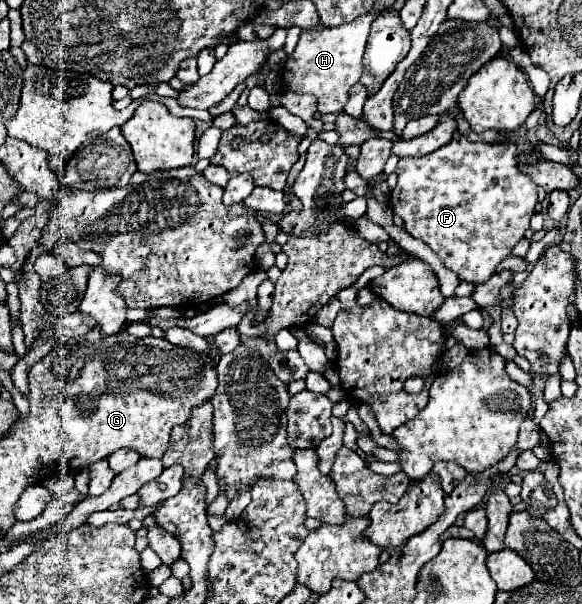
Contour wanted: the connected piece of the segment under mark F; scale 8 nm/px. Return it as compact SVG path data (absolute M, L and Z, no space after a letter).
M465 137L461 139L453 139L451 143L443 145L441 149L437 149L435 153L431 155L423 155L423 157L403 157L399 159L399 165L397 165L397 175L399 175L399 181L397 181L397 187L391 191L389 195L389 203L393 207L393 213L399 215L403 219L403 227L407 233L411 233L415 239L421 239L423 243L427 243L435 253L437 257L443 261L443 265L447 269L451 269L453 273L459 275L461 281L467 281L467 283L473 283L473 285L479 285L483 281L487 281L497 265L507 259L511 255L511 249L517 245L519 239L523 239L525 231L529 229L529 221L535 213L535 203L537 203L537 185L517 169L517 151L515 151L515 143L513 141L505 141L505 143L471 143L467 141Z

